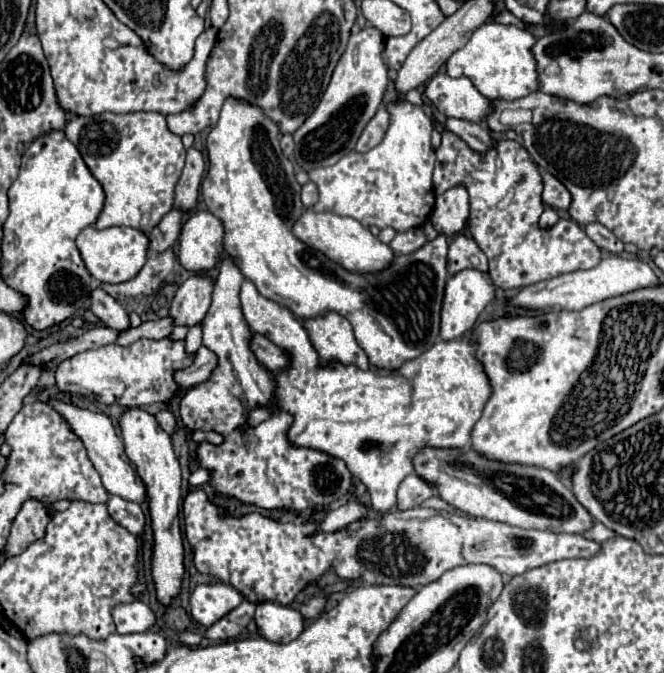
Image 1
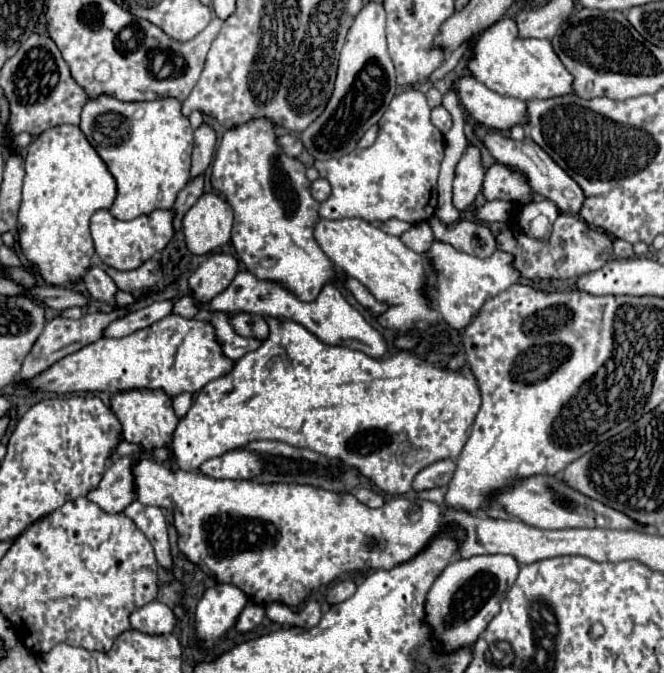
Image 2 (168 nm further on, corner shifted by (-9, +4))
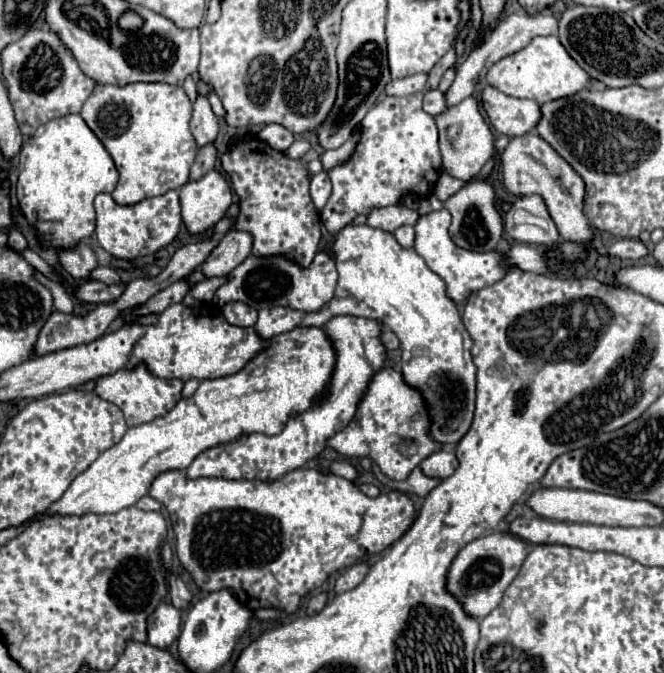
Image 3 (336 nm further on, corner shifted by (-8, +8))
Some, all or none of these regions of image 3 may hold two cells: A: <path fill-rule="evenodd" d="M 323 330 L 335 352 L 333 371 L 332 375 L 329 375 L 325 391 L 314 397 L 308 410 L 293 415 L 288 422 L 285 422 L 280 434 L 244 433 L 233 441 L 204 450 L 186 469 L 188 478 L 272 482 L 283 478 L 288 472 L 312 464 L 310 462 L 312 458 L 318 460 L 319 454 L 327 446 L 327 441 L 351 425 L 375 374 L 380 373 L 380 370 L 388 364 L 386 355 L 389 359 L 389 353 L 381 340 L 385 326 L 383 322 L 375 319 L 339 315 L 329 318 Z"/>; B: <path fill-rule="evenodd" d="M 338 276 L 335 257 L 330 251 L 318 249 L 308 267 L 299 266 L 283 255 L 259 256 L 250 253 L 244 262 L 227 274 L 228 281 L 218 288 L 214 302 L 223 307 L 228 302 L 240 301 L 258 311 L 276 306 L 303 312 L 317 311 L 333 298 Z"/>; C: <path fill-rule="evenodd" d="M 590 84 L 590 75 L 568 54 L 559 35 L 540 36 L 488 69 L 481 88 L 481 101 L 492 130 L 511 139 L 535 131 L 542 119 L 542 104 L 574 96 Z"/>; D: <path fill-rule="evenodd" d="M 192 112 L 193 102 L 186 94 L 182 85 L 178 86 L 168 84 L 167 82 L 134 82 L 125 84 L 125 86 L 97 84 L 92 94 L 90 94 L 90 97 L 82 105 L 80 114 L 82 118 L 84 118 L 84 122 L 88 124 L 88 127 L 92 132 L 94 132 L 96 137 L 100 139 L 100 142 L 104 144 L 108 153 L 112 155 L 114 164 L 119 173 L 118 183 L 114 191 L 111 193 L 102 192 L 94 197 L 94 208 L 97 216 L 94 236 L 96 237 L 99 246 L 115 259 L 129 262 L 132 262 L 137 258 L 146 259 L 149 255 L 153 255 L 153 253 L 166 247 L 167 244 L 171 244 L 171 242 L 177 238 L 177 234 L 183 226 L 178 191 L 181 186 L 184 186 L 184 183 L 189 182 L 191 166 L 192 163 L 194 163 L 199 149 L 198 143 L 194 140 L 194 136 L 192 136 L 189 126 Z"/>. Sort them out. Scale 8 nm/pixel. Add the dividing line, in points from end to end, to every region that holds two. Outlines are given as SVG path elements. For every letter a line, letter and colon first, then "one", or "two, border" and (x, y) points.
A: one
B: one
C: two, border (484, 84), (493, 85), (514, 97), (533, 99), (540, 105)
D: two, border (177, 191), (168, 189), (164, 193), (146, 197), (130, 205), (117, 202), (111, 193)

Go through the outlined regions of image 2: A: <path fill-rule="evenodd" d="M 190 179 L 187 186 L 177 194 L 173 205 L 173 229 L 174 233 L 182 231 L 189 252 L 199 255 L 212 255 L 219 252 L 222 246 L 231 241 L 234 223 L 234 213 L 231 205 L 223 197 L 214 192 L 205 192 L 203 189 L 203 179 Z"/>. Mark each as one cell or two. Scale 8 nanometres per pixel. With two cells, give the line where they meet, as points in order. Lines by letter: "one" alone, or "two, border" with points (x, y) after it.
A: two, border (205, 192), (184, 214), (182, 230)

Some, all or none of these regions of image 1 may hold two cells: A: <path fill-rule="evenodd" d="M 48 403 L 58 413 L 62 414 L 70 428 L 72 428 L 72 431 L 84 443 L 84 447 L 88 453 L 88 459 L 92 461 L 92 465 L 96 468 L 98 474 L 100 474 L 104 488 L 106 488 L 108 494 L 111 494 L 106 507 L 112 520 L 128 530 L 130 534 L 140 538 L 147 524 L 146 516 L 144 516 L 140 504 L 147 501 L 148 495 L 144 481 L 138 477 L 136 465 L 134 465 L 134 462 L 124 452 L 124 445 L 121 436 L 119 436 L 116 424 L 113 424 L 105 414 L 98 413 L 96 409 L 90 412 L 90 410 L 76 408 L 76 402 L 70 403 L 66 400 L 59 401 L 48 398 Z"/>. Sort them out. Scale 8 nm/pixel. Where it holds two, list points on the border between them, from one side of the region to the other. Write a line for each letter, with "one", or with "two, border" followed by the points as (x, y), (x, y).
A: two, border (111, 496), (119, 495), (139, 504)

